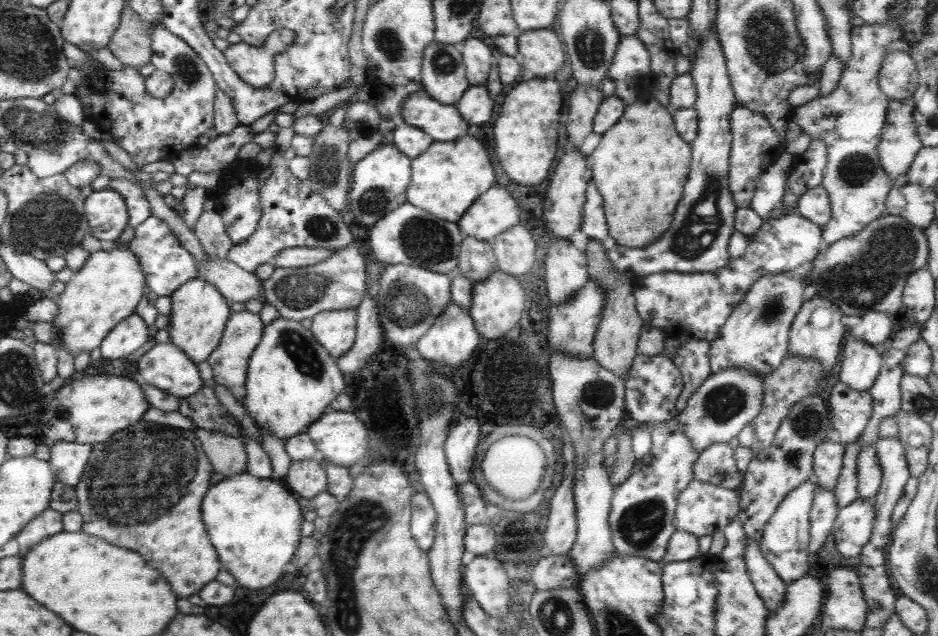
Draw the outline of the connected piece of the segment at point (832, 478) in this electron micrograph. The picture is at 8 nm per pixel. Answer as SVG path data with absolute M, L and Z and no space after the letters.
M825 440L820 443L813 456L813 474L816 484L826 490L836 490L836 482L842 470L845 445Z

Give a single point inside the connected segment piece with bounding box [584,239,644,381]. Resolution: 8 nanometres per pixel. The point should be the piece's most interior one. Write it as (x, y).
(615, 344)

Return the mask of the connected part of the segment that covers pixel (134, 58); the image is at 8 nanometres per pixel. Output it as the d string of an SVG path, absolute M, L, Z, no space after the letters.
M130 5L124 7L119 25L107 48L125 66L140 69L150 64L153 52L149 26Z

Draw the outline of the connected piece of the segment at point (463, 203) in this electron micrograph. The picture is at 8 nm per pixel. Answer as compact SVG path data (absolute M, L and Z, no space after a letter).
M470 134L448 142L433 141L428 150L411 159L411 169L406 202L453 223L457 223L472 202L476 202L476 198L496 182L496 174L484 146L470 138Z

